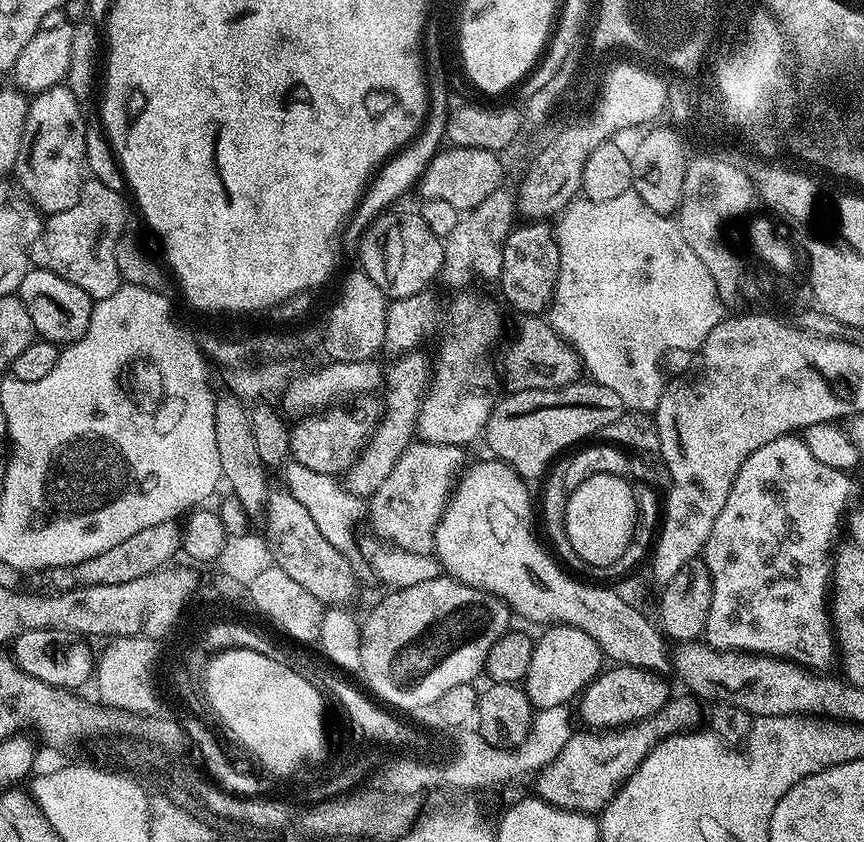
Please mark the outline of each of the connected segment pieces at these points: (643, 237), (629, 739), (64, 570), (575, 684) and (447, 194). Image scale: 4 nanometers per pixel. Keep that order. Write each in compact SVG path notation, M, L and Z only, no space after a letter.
M628 191L610 201L577 198L564 209L558 223L555 225L554 231L560 251L560 273L556 283L556 292L552 296L551 305L546 312L548 323L575 350L576 355L580 358L583 371L585 373L589 372L592 375L589 377L595 383L614 390L614 394L618 394L618 398L622 398L625 409L634 412L655 413L660 395L664 393L666 380L665 377L660 377L660 372L656 368L640 368L640 355L644 352L644 348L640 344L645 344L648 348L665 348L668 352L692 353L695 353L704 345L710 330L714 330L714 326L718 326L718 322L725 319L726 316L726 311L724 312L725 301L720 299L718 286L714 282L714 278L710 276L710 270L706 270L702 258L698 258L698 254L694 254L694 250L690 250L686 238L682 238L679 223L672 216L663 216L654 210L650 210L650 206L646 206L646 202L642 202L642 198L637 192Z
M691 694L673 695L662 710L650 718L628 724L625 728L588 730L586 734L573 734L556 758L539 769L535 795L555 808L571 812L599 814L615 798L621 784L650 754L656 741L680 732L690 732L700 720L701 701Z
M166 520L155 526L148 526L141 533L118 542L113 549L106 550L94 558L84 559L70 567L56 567L47 569L44 576L55 591L65 591L86 585L121 585L122 582L132 582L136 578L145 577L158 569L169 565L172 556L181 551L181 525L175 520Z
M558 624L548 626L543 629L544 632L540 637L536 636L532 646L532 658L530 660L530 670L526 672L522 681L522 687L528 700L532 703L533 709L567 705L569 702L575 701L580 693L587 688L588 683L596 676L599 676L606 664L606 657L600 651L598 642L594 642L594 638L590 638L590 634L586 634L582 630L578 630L569 624Z
M445 147L437 153L420 178L419 199L450 202L450 206L461 210L478 206L478 202L490 198L495 194L496 189L501 187L503 180L500 179L504 176L504 164L500 159L497 153L477 148Z

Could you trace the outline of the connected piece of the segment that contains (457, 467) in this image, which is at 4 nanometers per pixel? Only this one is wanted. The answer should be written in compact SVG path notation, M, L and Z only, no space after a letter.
M413 442L398 458L386 482L370 497L372 528L381 540L414 554L433 555L436 527L462 473L465 449L459 444L425 444Z

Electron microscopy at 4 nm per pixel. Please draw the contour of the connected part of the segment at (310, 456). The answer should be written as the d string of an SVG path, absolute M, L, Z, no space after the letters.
M360 398L355 401L356 409L351 412L348 406L333 406L323 414L313 415L311 418L300 418L291 425L290 431L290 456L293 461L301 463L309 470L316 470L319 474L332 477L339 477L348 471L348 467L359 458L360 452L368 443L369 436L376 430L376 425L380 423L382 415L382 404L376 398Z

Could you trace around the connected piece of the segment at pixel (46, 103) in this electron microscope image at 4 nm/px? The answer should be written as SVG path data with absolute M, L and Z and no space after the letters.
M67 83L37 92L28 101L14 180L41 213L70 210L84 189L87 126L86 115L80 108L82 101L68 89Z

